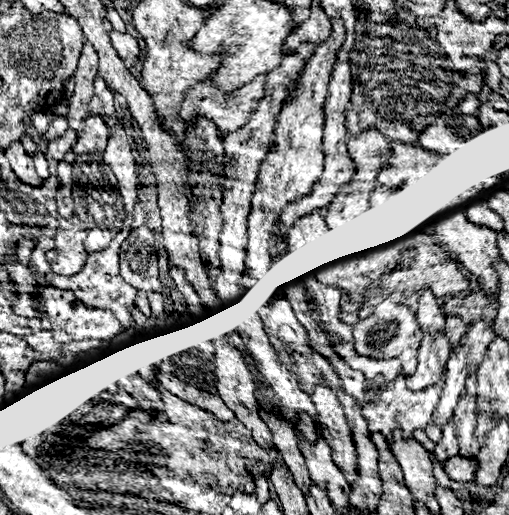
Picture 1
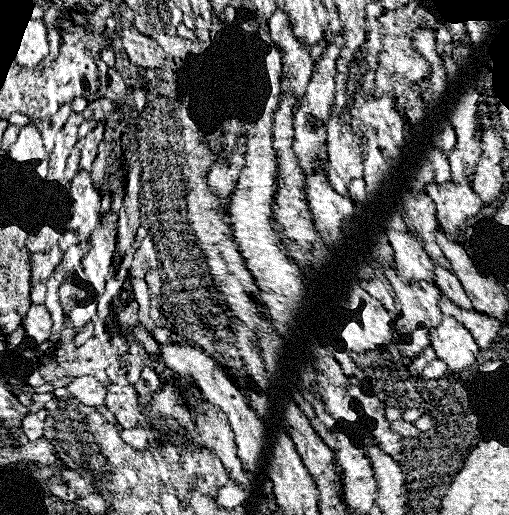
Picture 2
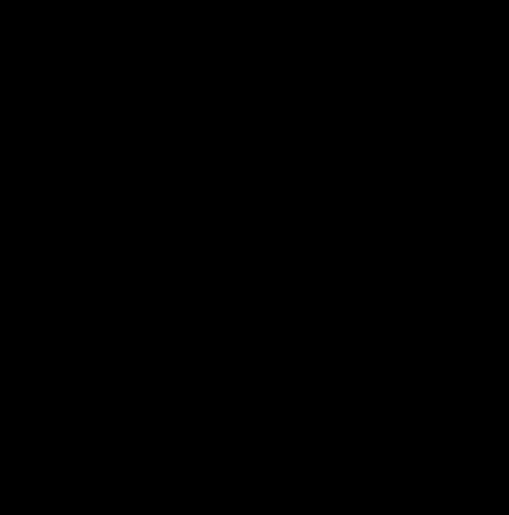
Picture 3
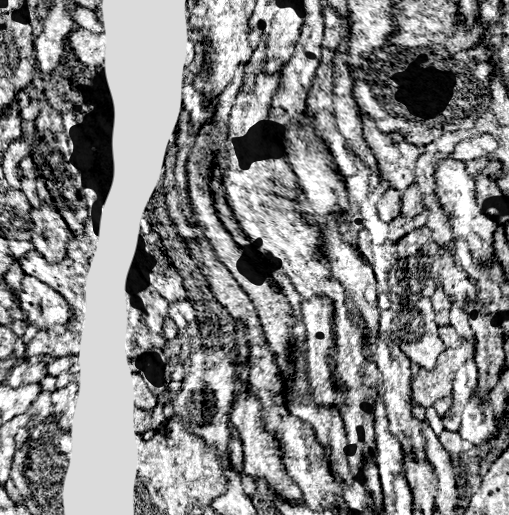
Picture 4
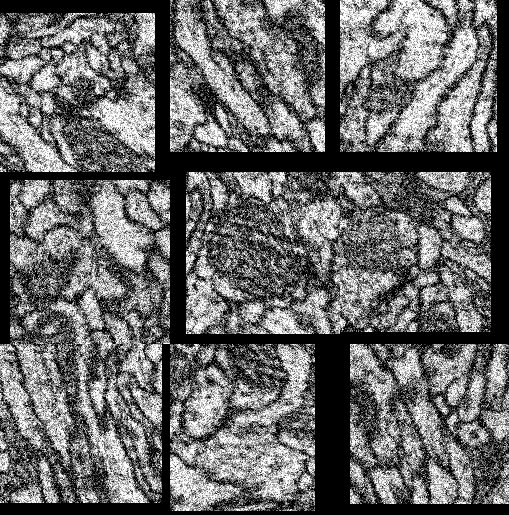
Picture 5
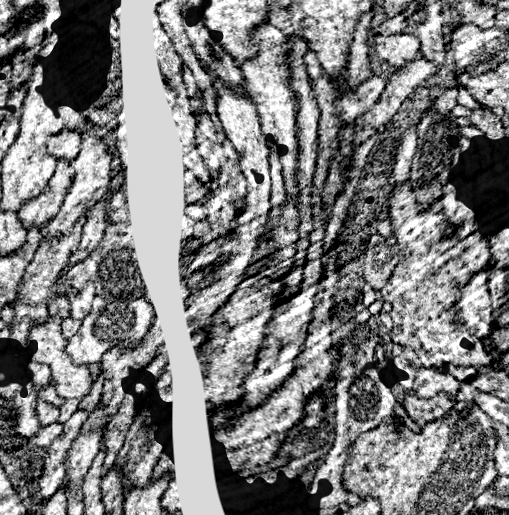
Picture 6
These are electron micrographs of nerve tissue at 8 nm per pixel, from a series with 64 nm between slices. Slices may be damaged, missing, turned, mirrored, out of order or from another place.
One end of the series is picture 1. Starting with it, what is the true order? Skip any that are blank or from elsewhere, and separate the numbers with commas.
1, 5, 4, 6, 2

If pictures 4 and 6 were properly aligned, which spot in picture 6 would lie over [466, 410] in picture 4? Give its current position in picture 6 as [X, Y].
[30, 407]

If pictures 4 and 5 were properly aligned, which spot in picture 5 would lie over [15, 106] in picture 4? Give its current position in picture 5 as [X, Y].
[400, 284]

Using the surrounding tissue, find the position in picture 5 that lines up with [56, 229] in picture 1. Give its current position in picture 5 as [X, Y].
[192, 383]

